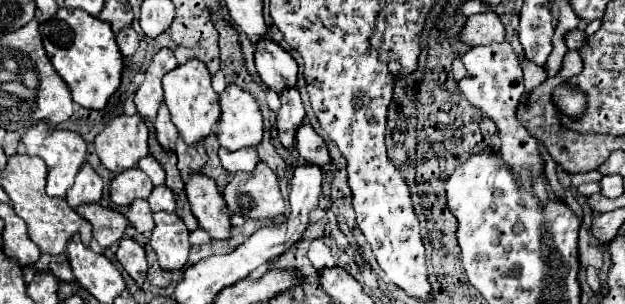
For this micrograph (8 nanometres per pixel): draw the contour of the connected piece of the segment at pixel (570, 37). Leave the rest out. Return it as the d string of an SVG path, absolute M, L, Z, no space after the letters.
M571 30L569 34L565 34L565 44L567 48L581 48L581 42L585 42L585 32L583 30Z

